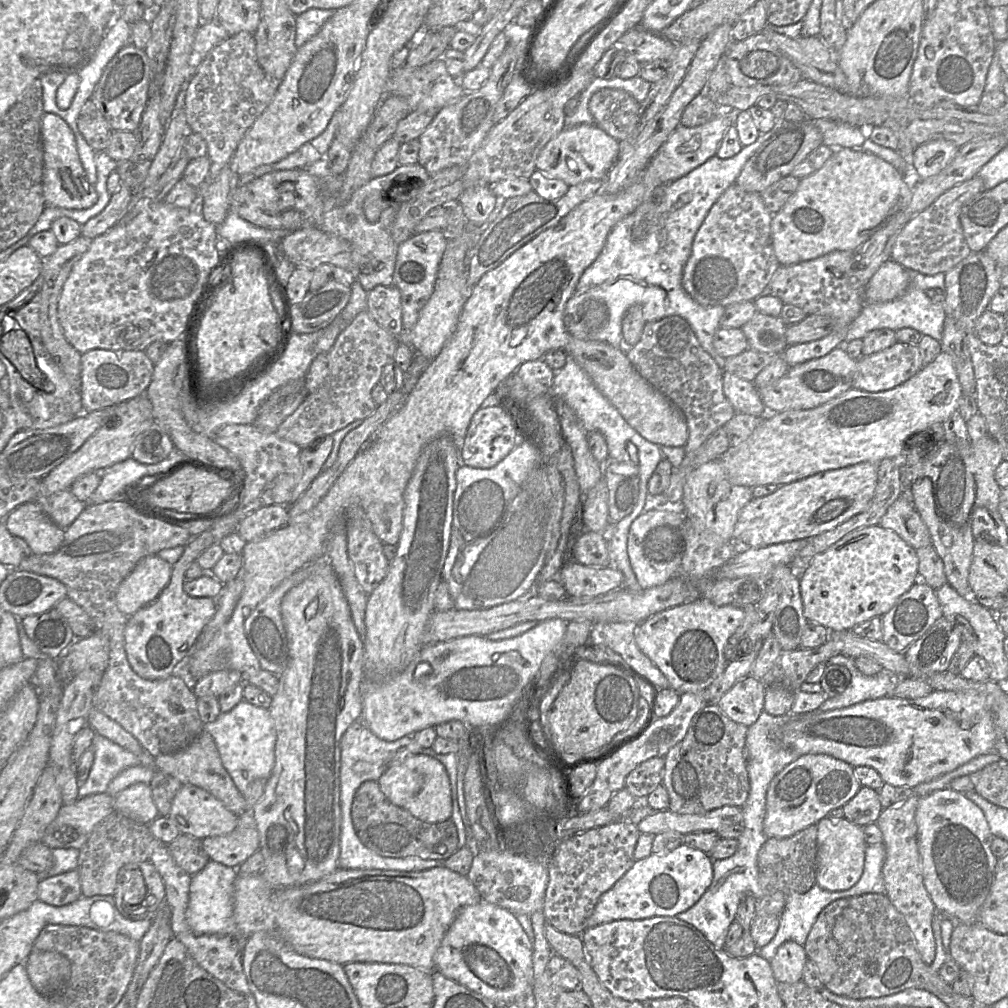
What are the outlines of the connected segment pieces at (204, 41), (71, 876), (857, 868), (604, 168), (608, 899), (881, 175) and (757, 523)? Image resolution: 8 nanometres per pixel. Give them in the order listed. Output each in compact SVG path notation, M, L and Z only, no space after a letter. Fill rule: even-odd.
M217 20L204 21L201 23L196 32L189 58L189 66L193 74L207 54L229 37L228 32Z
M77 869L40 880L38 899L52 906L64 906L82 897Z
M822 818L817 824L817 870L816 884L828 891L851 888L860 879L865 862L867 843L863 828L846 818Z
M581 124L565 128L550 140L539 153L536 168L554 179L573 186L585 181L604 179L620 152L620 141L608 135L596 124Z
M682 843L674 850L635 861L613 887L603 893L587 921L587 928L616 920L674 917L695 905L712 883L712 858Z
M836 148L832 156L819 170L801 179L796 192L786 202L780 211L773 214L771 221L771 233L775 255L781 265L787 266L812 260L835 250L857 251L877 231L885 227L893 217L895 217L899 212L903 211L909 205L911 199L912 189L910 188L910 185L903 179L903 176L900 174L900 172L890 163L879 156L864 151L861 148Z
M861 462L819 472L781 485L772 494L753 497L739 512L732 541L739 548L765 548L831 531L867 509L877 485L877 471L878 464Z

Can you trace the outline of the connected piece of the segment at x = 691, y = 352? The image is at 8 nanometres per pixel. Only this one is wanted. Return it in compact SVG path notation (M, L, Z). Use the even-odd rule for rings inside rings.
M668 316L646 323L640 340L632 347L625 347L625 353L638 373L684 413L688 427L688 440L683 447L685 453L698 449L715 430L723 427L736 414L723 392L723 370L701 347L693 329L684 318Z

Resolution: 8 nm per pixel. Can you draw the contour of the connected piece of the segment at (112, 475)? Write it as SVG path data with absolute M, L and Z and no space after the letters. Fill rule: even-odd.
M174 449L163 461L156 464L141 464L132 457L105 468L105 474L94 493L86 501L86 505L98 505L109 501L119 501L119 493L130 482L142 475L163 471L186 457L178 449Z

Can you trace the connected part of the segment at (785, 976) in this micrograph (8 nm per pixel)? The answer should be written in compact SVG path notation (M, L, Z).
M794 941L783 943L770 961L776 981L789 984L802 981L807 960L804 946Z

